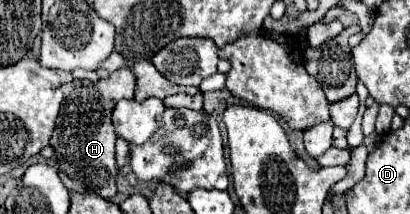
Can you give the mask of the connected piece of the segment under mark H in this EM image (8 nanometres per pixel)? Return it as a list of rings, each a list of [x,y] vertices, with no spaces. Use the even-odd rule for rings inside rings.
[[[125,66],[95,84],[69,82],[63,84],[61,90],[65,98],[61,102],[57,126],[51,136],[51,146],[59,162],[59,170],[63,170],[73,180],[81,180],[85,188],[91,188],[91,192],[103,198],[113,198],[117,194],[115,178],[119,168],[115,162],[115,132],[111,124],[111,110],[121,98],[133,98],[135,76],[131,68]]]

